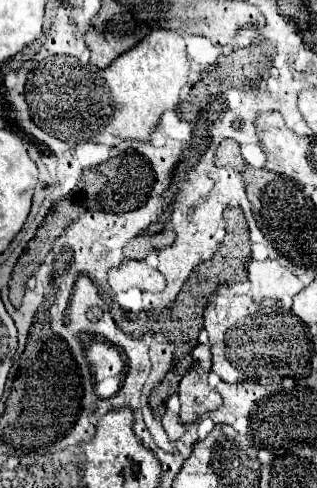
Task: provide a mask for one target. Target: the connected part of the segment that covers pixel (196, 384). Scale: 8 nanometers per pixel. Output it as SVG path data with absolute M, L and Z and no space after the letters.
M198 344L192 352L192 358L194 358L192 368L180 380L180 390L178 390L182 424L192 424L202 414L222 406L220 394L216 390L212 390L206 382L206 376L210 372L210 364L212 364L210 348L204 344Z

